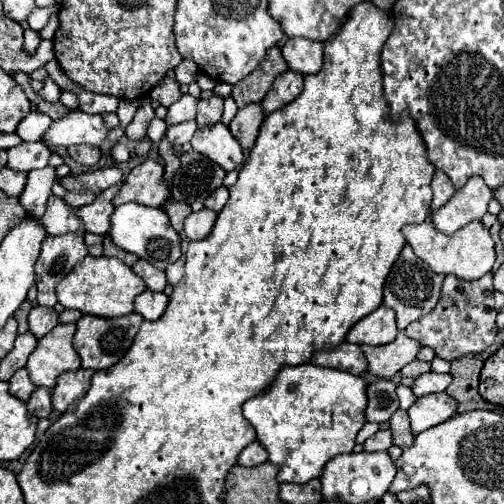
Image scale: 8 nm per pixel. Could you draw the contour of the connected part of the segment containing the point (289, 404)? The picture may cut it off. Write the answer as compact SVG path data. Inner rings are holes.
M304 363L298 367L282 367L268 389L250 397L242 411L248 423L256 429L256 439L268 451L268 461L278 467L278 481L292 483L308 483L320 477L324 465L342 453L352 453L356 433L366 423L364 405L366 401L366 385L368 381L356 377L352 373L344 373L338 369L324 369L312 363Z

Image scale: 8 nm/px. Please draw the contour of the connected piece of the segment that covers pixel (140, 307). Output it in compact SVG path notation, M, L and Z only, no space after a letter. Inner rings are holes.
M146 289L140 297L136 297L134 311L142 315L146 321L156 321L166 311L166 305L168 297L164 293L152 293L150 289Z

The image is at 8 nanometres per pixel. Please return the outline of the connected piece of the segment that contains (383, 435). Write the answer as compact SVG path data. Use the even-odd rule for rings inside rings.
M380 429L380 431L374 433L370 439L366 439L364 451L368 451L368 453L374 453L374 451L388 451L390 445L392 445L390 429Z

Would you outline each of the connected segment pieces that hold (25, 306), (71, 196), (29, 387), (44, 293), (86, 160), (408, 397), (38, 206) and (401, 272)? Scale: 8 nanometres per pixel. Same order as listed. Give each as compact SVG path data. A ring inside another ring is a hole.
M24 301L18 311L14 313L14 319L18 321L18 333L26 333L28 331L28 313L32 309L32 303L30 301Z
M66 191L64 195L64 201L68 205L88 205L96 199L96 193L92 191Z
M18 369L8 383L10 383L10 393L12 393L16 399L20 399L20 401L28 401L30 395L32 395L32 391L36 389L36 387L32 385L26 369Z
M48 235L42 241L42 253L36 261L36 289L38 305L54 307L58 303L56 285L70 273L70 269L88 255L82 235Z
M74 145L67 148L68 155L86 167L92 167L100 161L100 147L92 147L92 145Z
M398 385L398 397L400 397L400 409L410 409L410 405L416 402L414 393L410 391L410 387L404 387L404 385Z
M46 167L46 169L36 169L32 173L28 173L28 181L24 187L24 193L20 195L20 203L26 209L26 213L34 219L40 219L46 211L46 201L52 195L50 187L56 181L56 171L54 167Z
M406 245L400 253L400 257L396 259L386 285L384 285L384 305L396 311L396 321L398 321L398 329L406 329L408 323L424 317L428 311L432 311L440 299L440 287L442 287L444 275L434 273L424 261L420 261L412 247Z

